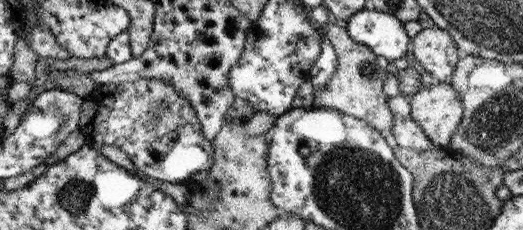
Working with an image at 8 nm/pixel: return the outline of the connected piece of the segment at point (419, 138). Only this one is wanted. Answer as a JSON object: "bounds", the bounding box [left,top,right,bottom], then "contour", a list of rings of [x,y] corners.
{"bounds":[389,96,443,151],"contour":[[[395,96],[389,101],[390,111],[393,112],[394,122],[391,131],[399,146],[417,149],[418,151],[443,149],[435,146],[423,132],[423,129],[412,119],[410,101],[407,97]]]}

